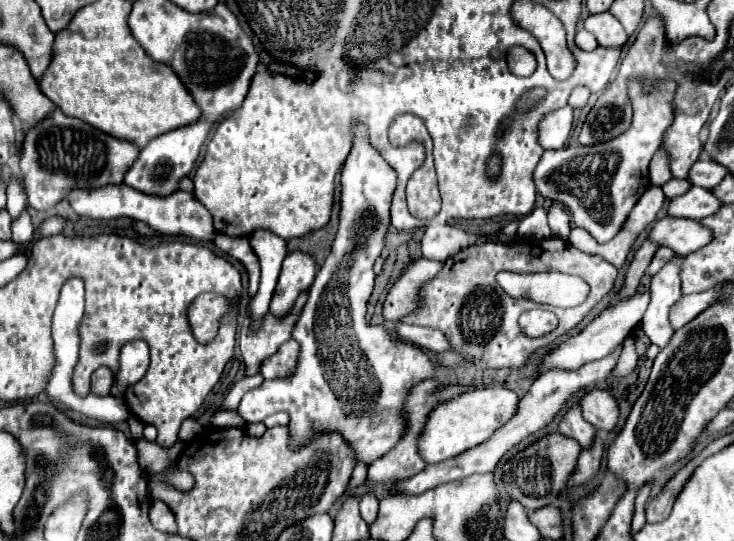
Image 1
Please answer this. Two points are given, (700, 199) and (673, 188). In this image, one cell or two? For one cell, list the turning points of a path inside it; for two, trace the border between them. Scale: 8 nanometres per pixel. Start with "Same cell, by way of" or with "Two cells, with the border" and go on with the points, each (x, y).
Two cells, with the border (667, 201), (670, 201), (672, 198), (675, 198), (676, 196), (684, 194), (684, 192), (687, 192), (687, 189), (690, 189), (691, 185)

